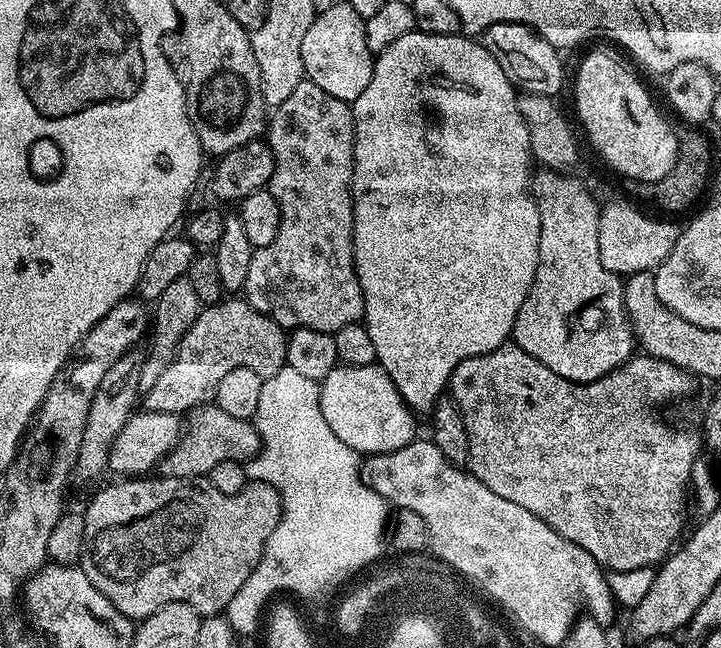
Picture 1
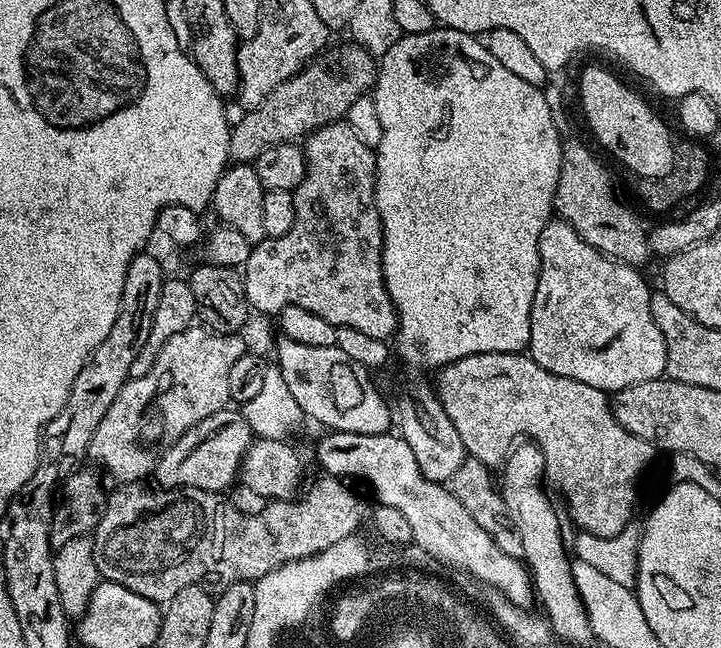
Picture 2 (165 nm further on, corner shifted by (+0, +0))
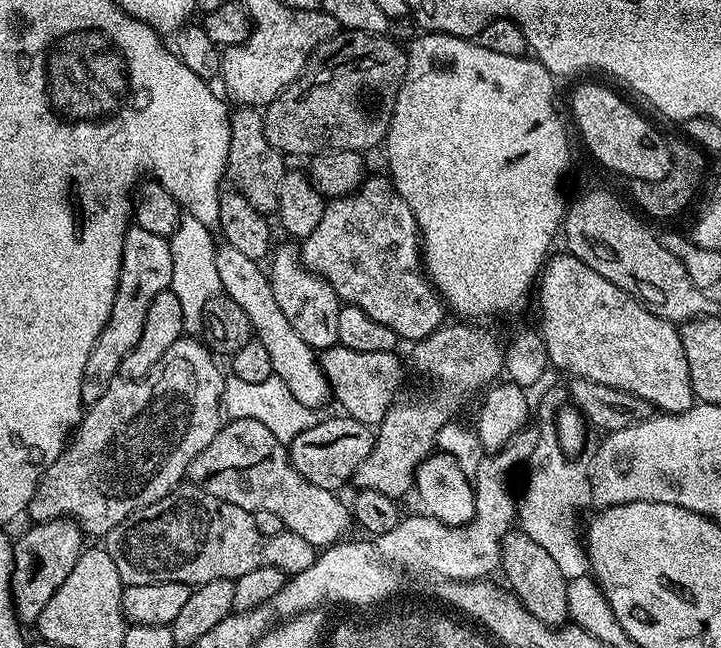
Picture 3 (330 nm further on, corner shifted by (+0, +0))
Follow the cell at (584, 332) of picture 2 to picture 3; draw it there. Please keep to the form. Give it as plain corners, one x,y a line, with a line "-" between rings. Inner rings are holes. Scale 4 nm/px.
553,255
538,280
538,331
544,337
549,365
568,372
569,377
581,376
634,394
664,414
691,408
690,366
686,366
679,327
654,315
647,304
614,286
610,278
602,278
598,270
590,270
578,257
563,255

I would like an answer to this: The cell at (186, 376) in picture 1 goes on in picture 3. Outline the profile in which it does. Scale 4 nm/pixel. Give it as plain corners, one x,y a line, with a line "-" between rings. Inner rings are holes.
181,338
178,342
174,342
174,346
170,346
170,350
166,350
166,354
162,354
162,358
156,363
154,370
150,370
150,374
146,374
146,378
138,378
137,380
117,378
112,380
110,386
106,386
106,394
102,394
102,398
98,398
98,402
87,405
86,411
81,415
80,422
67,441
64,451
44,471
44,476
40,480
39,486
34,490
32,500
26,509
27,515
32,515
31,519
36,522
63,520
65,518
75,520
85,537
100,536
100,538
104,538
107,537
110,530
114,530
114,526
118,526
118,522
122,522
127,516
137,512
139,508
145,508
154,502
158,502
167,492
171,492
187,477
188,467
194,462
194,458
198,458
198,454
202,454
202,450
206,450
206,446
210,446
210,442
214,442
214,438
220,433
222,427
220,416
222,417
226,376
225,373
220,373
220,368
216,363
218,363
217,357
213,355
207,344
196,338

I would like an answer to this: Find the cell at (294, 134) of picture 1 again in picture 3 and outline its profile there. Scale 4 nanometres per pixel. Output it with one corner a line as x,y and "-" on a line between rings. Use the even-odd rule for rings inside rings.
369,175
355,192
329,199
324,205
322,222
314,226
314,234
303,237
299,250
300,259
308,270
330,282
340,301
358,306
358,310
370,314
374,322
390,326
401,341
415,342
426,338
445,323
446,305
440,293
432,287
422,263
422,241
416,219
387,175

